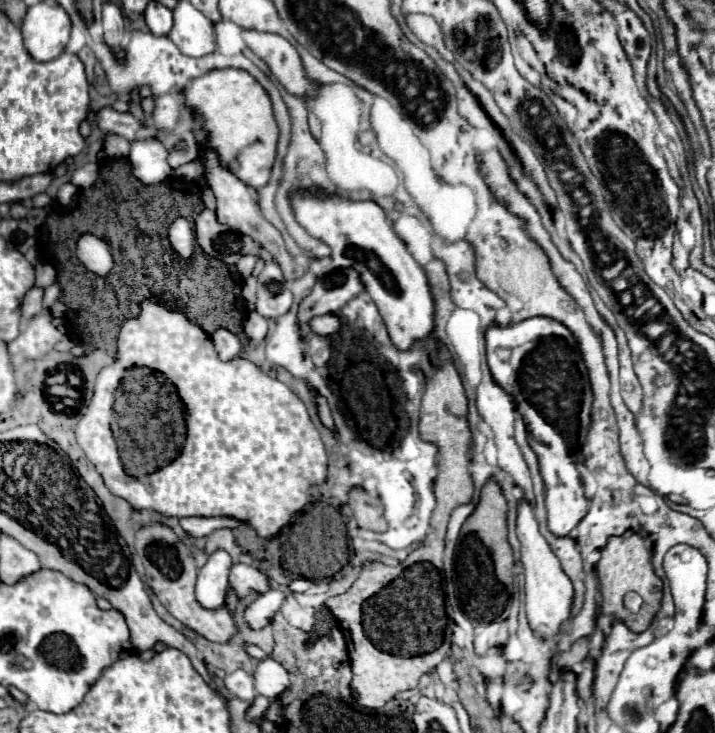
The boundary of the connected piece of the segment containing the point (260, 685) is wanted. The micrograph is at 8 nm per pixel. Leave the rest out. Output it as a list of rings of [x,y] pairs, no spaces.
[[[264,660],[256,666],[254,672],[254,682],[258,694],[266,696],[268,700],[276,700],[290,688],[290,676],[284,666],[280,666],[276,660]]]

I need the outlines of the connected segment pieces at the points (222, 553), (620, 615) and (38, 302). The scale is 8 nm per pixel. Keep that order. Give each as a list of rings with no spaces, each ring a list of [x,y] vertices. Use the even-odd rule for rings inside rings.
[[[216,550],[208,556],[196,582],[196,598],[204,608],[220,608],[226,596],[228,574],[232,568],[232,556],[226,550]]]
[[[626,532],[622,536],[612,536],[608,538],[606,546],[602,548],[602,556],[596,564],[598,576],[600,576],[600,594],[602,594],[602,614],[612,614],[614,618],[622,620],[630,630],[634,632],[642,632],[646,630],[658,608],[660,608],[660,600],[662,600],[662,580],[654,574],[652,562],[650,562],[650,552],[644,544],[644,538],[640,538],[636,532]],[[626,592],[636,592],[642,596],[642,608],[634,614],[624,606],[624,596]]]
[[[32,286],[22,302],[22,316],[24,318],[32,318],[36,314],[42,312],[42,296],[44,296],[44,288],[40,286]]]

